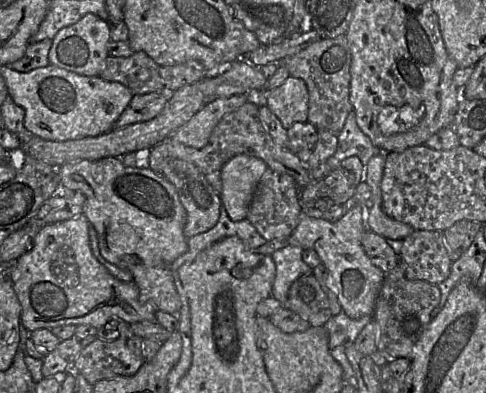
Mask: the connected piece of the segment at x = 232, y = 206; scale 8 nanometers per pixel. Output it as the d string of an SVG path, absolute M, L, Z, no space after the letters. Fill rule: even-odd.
M238 154L221 169L221 201L233 221L247 218L253 194L267 164L260 158Z

